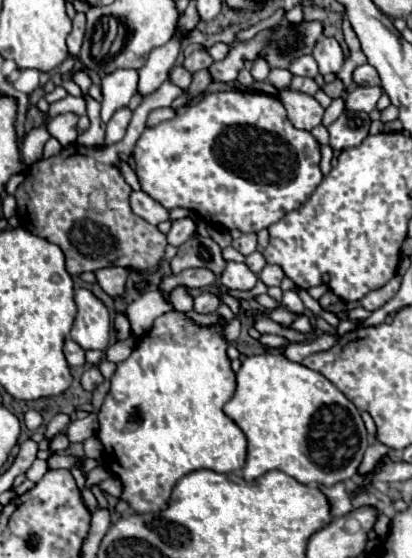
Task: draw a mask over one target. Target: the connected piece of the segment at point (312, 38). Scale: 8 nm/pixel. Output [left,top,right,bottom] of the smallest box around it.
[209,20,323,82]

